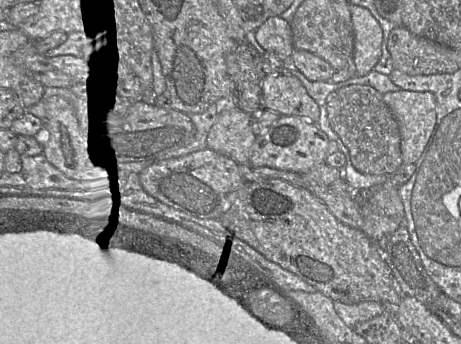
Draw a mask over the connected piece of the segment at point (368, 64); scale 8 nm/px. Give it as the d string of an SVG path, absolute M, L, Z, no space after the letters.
M350 4L350 12L354 29L356 76L362 77L372 71L381 58L383 31L368 9Z

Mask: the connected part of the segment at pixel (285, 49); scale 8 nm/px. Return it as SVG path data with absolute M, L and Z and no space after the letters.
M281 16L271 17L255 31L255 38L266 50L289 59L294 51L290 23Z

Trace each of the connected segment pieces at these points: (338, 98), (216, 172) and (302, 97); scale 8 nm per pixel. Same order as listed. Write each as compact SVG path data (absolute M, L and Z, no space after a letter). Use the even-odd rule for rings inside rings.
M354 84L331 92L326 100L329 123L347 147L358 172L393 175L403 165L399 124L381 93L369 85Z
M208 147L180 157L155 161L142 170L140 180L146 192L197 218L219 219L229 208L229 194L246 181L239 164Z
M271 73L262 78L262 109L282 116L294 115L317 123L320 108L299 78L288 73Z

